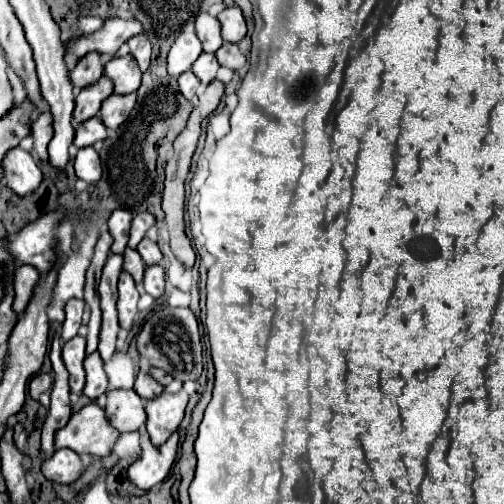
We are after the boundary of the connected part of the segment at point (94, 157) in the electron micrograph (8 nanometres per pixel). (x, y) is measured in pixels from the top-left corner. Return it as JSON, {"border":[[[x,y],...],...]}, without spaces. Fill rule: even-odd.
{"border":[[[92,146],[78,150],[76,160],[74,160],[74,170],[80,180],[88,184],[96,184],[102,176],[102,164],[100,164],[98,152]]]}

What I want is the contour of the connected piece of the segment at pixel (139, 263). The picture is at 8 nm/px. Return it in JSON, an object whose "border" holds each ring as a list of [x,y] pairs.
{"border":[[[126,248],[126,252],[124,252],[124,270],[134,278],[136,286],[142,290],[142,276],[144,276],[146,264],[144,264],[142,256],[132,248]]]}

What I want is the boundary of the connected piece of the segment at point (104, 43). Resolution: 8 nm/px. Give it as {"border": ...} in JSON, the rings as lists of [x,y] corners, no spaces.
{"border":[[[108,18],[104,20],[104,26],[100,30],[96,30],[90,36],[82,36],[78,40],[74,40],[70,46],[74,50],[76,56],[86,56],[88,52],[98,52],[98,54],[110,54],[114,56],[118,52],[118,48],[130,40],[132,36],[140,34],[144,28],[138,20],[130,18]]]}

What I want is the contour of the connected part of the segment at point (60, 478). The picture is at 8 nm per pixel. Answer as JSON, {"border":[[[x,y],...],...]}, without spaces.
{"border":[[[56,450],[50,458],[42,464],[42,474],[58,484],[72,484],[80,478],[84,470],[84,464],[80,462],[80,456],[72,450]]]}

